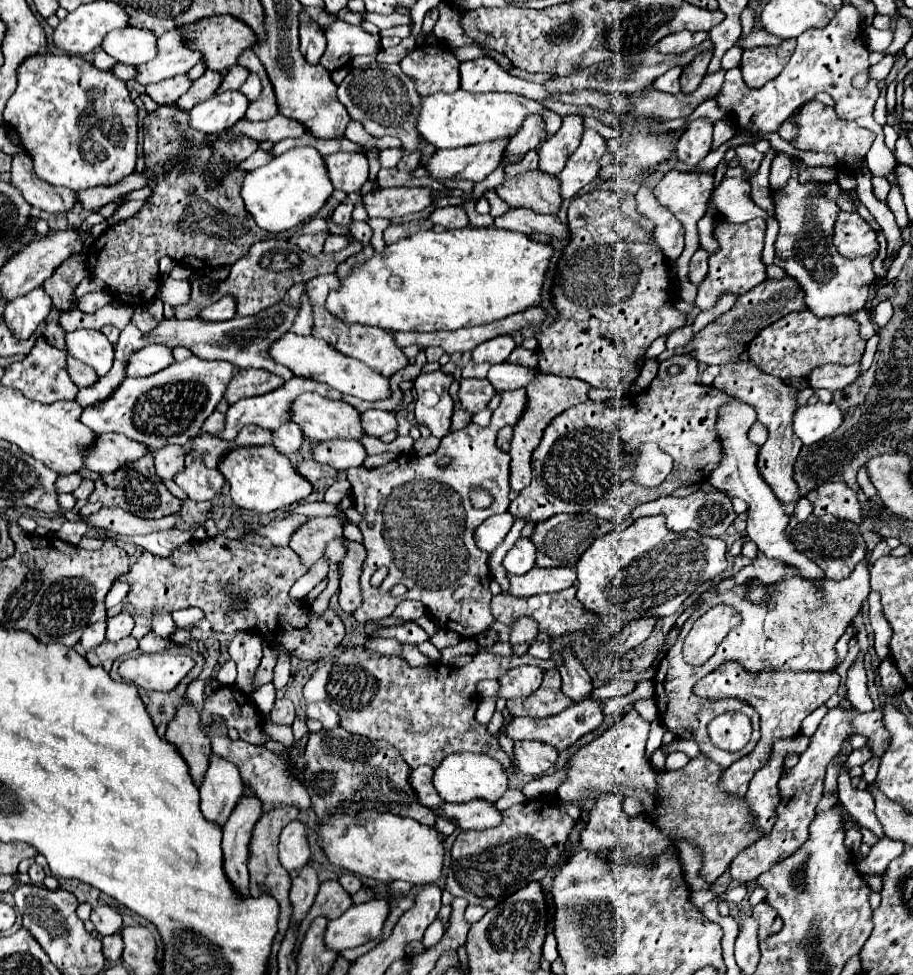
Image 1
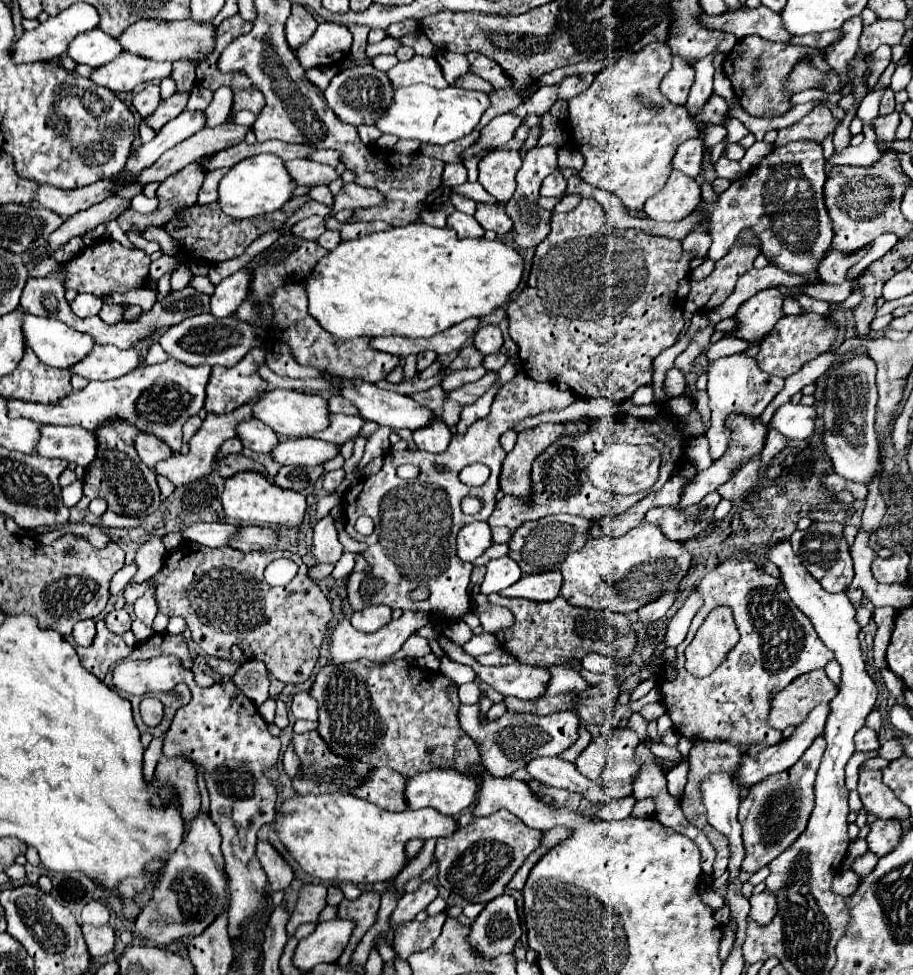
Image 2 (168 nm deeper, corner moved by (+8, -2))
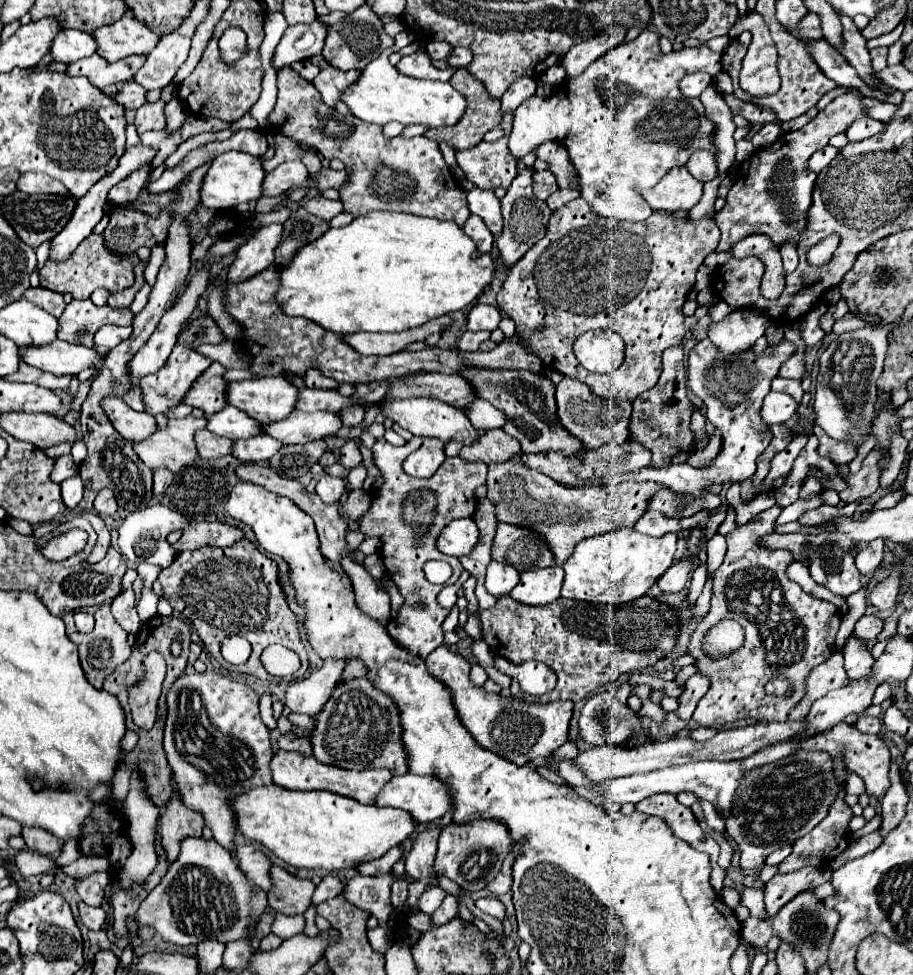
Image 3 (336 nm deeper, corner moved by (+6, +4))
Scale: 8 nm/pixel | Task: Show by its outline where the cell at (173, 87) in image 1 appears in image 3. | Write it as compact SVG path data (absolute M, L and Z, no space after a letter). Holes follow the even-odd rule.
M127 81L115 95L113 99L123 107L123 109L139 109L145 103L145 89L137 87L137 83Z

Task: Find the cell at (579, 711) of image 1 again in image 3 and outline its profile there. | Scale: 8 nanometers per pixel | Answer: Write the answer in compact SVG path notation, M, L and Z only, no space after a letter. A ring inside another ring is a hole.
M439 645L433 653L429 653L427 667L451 689L461 723L475 737L475 741L481 747L505 757L507 761L513 761L515 765L527 765L533 757L547 757L567 741L569 719L573 715L571 701L529 703L515 697L503 699L497 693L487 693L483 687L471 683L471 665L461 655L453 653L449 645Z

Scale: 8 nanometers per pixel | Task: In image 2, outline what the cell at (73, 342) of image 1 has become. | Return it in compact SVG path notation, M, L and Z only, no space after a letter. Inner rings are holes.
M27 315L23 319L23 333L27 347L31 347L35 355L51 367L71 369L95 347L91 335L79 333L65 323L47 317Z

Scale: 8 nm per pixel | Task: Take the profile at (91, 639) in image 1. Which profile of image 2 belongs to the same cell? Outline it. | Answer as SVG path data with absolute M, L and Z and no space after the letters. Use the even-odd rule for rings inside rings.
M85 619L85 621L79 621L75 625L75 631L73 631L73 641L77 645L91 645L95 639L95 621L93 619Z

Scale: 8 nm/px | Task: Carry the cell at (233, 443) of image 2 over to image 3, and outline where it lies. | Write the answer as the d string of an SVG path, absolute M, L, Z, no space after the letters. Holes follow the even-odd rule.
M199 431L195 433L195 445L197 445L197 453L203 459L217 459L229 453L229 439L225 437L217 437L211 431Z

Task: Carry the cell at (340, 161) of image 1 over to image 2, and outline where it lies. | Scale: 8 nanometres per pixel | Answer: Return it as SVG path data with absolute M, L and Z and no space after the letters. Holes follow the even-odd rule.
M293 159L287 163L287 169L291 169L291 175L295 177L297 185L307 185L307 187L329 185L331 181L341 177L335 167L311 159Z

